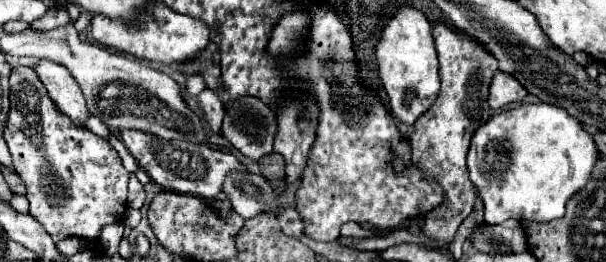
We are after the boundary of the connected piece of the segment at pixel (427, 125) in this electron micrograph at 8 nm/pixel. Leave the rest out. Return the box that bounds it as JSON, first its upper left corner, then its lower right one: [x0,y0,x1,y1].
[410,25,498,245]

